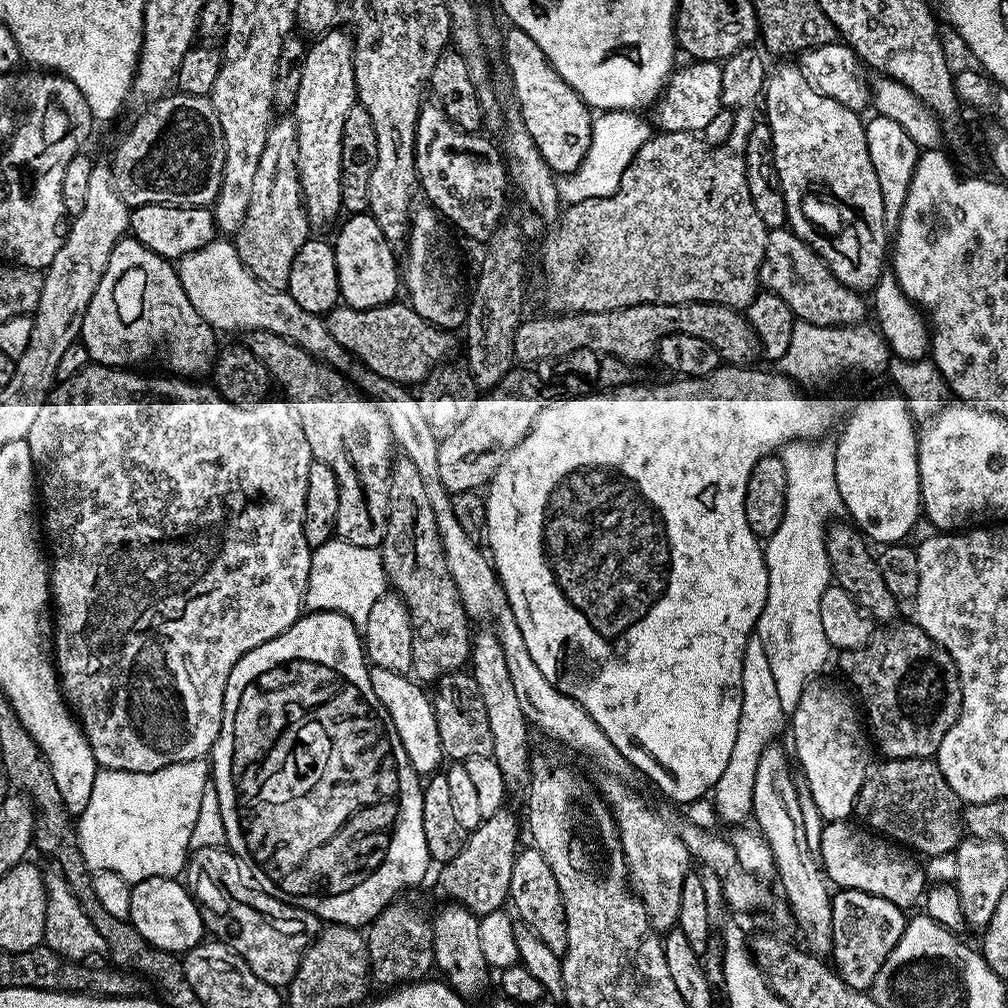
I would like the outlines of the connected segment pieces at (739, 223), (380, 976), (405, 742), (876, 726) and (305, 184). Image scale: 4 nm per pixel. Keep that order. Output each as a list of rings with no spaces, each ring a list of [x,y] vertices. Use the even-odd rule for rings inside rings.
[[[741,111],[735,115],[730,136],[716,147],[708,147],[690,132],[655,133],[634,154],[614,194],[574,202],[559,213],[556,229],[540,244],[549,309],[571,314],[609,312],[639,304],[714,302],[737,310],[751,306],[760,288],[760,267],[770,229],[754,211],[750,186],[746,186],[744,151],[754,120]]]
[[[397,898],[391,904],[387,904],[372,923],[367,925],[366,939],[368,941],[368,957],[370,958],[370,980],[373,985],[381,984],[381,989],[391,990],[397,986],[414,984],[417,980],[425,979],[428,971],[433,971],[436,959],[434,958],[434,946],[432,945],[432,921],[416,904],[411,904],[405,898]]]
[[[373,667],[370,671],[370,686],[374,686],[374,694],[378,694],[378,700],[390,714],[394,728],[402,741],[403,750],[410,759],[412,769],[420,776],[433,775],[439,769],[437,767],[440,762],[443,763],[445,755],[431,697],[424,694],[420,689],[423,687],[411,675],[377,667]]]
[[[896,622],[891,626],[877,627],[871,638],[860,648],[841,651],[839,656],[841,670],[852,676],[852,684],[857,692],[855,695],[862,705],[871,739],[875,747],[876,744],[880,747],[881,757],[889,760],[935,757],[938,746],[942,746],[942,738],[946,738],[950,726],[954,726],[960,717],[962,706],[958,670],[948,651],[938,646],[938,642],[931,640],[915,623]],[[876,696],[892,696],[892,701],[883,704]]]
[[[333,30],[315,37],[308,44],[302,66],[302,83],[294,109],[298,142],[298,174],[304,195],[304,209],[313,229],[324,228],[335,212],[341,211],[342,126],[356,99],[354,82],[354,41],[347,31]]]

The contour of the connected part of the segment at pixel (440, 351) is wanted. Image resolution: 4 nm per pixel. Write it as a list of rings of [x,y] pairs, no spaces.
[[[407,302],[383,304],[377,308],[337,306],[327,313],[330,334],[349,354],[361,360],[363,367],[396,384],[419,386],[431,371],[449,359],[456,348],[451,331],[439,328],[422,318]]]

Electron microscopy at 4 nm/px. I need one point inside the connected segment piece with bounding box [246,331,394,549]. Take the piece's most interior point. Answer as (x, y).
(346, 431)

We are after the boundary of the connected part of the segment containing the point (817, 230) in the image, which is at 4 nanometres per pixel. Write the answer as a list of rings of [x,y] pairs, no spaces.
[[[795,63],[781,64],[784,64],[781,68],[773,70],[772,77],[767,77],[762,104],[768,107],[766,122],[772,131],[774,166],[780,179],[780,189],[786,198],[787,227],[823,258],[838,282],[858,293],[871,293],[886,270],[890,228],[884,223],[882,186],[878,182],[878,174],[874,174],[870,150],[866,146],[865,121],[861,113],[820,94],[803,77],[802,70]]]

